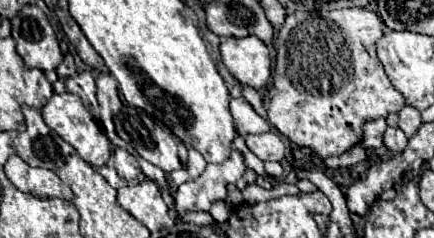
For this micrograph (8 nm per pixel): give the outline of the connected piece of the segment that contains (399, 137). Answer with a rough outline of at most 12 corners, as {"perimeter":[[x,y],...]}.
{"perimeter":[[387,128],[383,140],[391,152],[409,142],[401,128]]}

